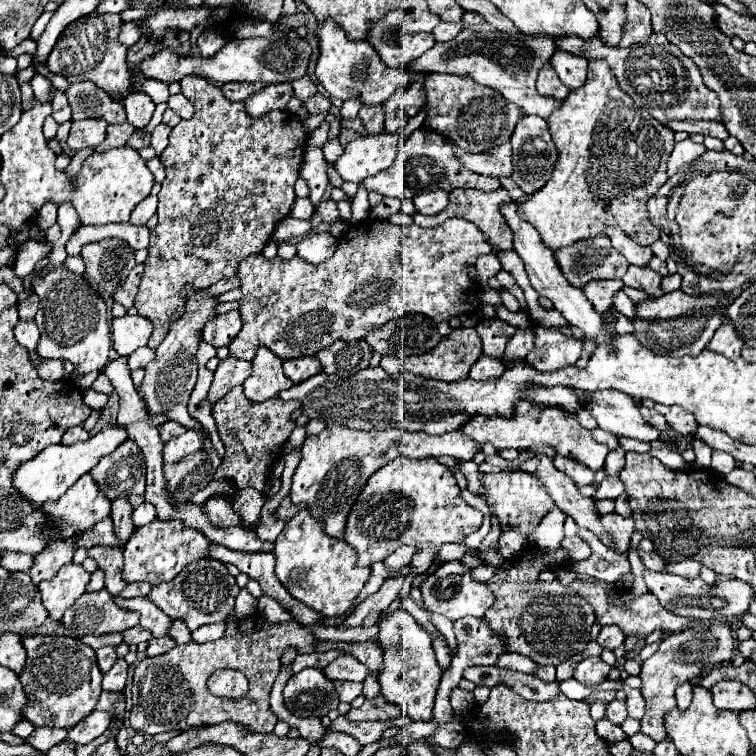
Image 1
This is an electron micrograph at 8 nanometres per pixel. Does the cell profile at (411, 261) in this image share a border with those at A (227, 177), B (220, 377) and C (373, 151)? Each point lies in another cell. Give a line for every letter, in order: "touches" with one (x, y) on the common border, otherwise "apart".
A: touches (243, 259)
B: touches (240, 358)
C: apart

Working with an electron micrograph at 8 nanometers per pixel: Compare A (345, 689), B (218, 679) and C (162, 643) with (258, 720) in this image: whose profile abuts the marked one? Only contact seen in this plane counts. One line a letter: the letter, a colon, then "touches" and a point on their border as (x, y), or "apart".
A: apart
B: touches (228, 697)
C: touches (163, 653)

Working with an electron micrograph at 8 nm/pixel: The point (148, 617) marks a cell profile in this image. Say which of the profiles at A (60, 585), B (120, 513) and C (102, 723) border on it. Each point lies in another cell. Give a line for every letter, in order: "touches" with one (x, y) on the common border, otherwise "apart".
A: apart
B: apart
C: apart

